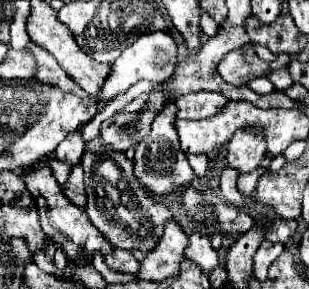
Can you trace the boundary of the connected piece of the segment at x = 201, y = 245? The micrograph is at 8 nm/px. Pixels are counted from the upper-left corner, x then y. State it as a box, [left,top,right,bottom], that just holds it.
[185,230,219,272]

